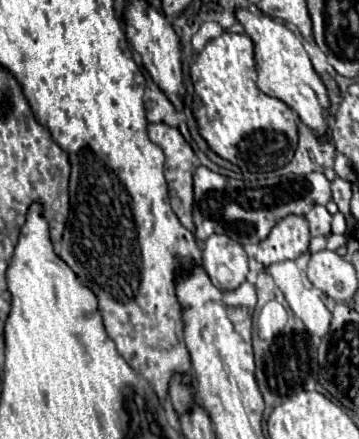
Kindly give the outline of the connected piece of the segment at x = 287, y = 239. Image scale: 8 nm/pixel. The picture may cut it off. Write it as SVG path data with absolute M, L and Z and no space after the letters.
M285 216L281 224L275 224L265 240L259 244L257 260L263 266L295 260L309 248L309 224L303 216Z

